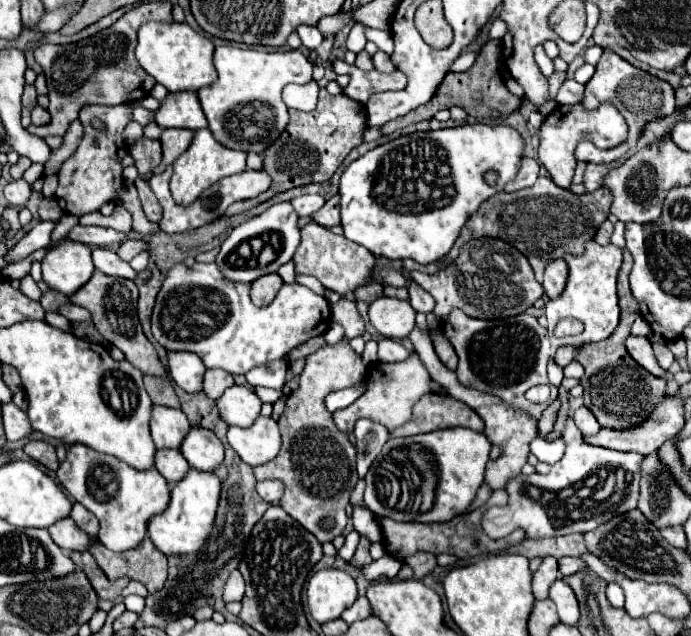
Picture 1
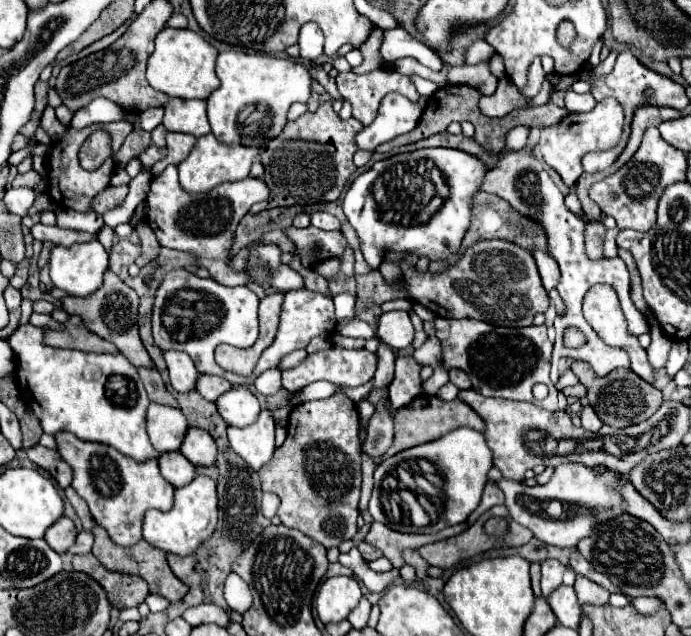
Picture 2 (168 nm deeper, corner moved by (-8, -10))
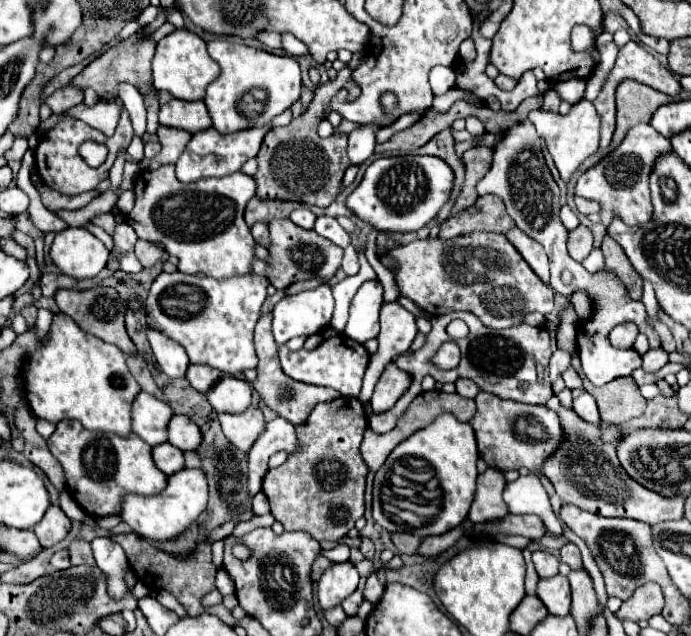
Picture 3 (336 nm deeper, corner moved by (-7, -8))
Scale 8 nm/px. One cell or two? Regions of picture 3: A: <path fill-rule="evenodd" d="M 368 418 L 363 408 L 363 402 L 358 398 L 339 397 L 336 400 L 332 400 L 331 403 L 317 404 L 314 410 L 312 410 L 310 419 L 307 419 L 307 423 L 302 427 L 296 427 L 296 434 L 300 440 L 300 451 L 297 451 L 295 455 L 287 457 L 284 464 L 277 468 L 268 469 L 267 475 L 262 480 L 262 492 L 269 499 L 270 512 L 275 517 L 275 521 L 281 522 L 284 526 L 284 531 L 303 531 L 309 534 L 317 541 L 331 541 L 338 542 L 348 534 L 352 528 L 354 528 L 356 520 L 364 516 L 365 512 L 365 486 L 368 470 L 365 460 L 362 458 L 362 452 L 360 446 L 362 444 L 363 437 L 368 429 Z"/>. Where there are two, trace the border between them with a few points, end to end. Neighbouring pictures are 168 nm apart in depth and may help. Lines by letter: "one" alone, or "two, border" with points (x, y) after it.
A: one

